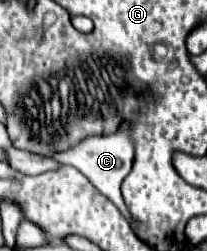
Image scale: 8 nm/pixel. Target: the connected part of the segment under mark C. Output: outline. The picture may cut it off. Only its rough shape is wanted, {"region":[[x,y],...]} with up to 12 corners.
{"region":[[132,124],[54,156],[124,212],[120,184],[134,158]]}

